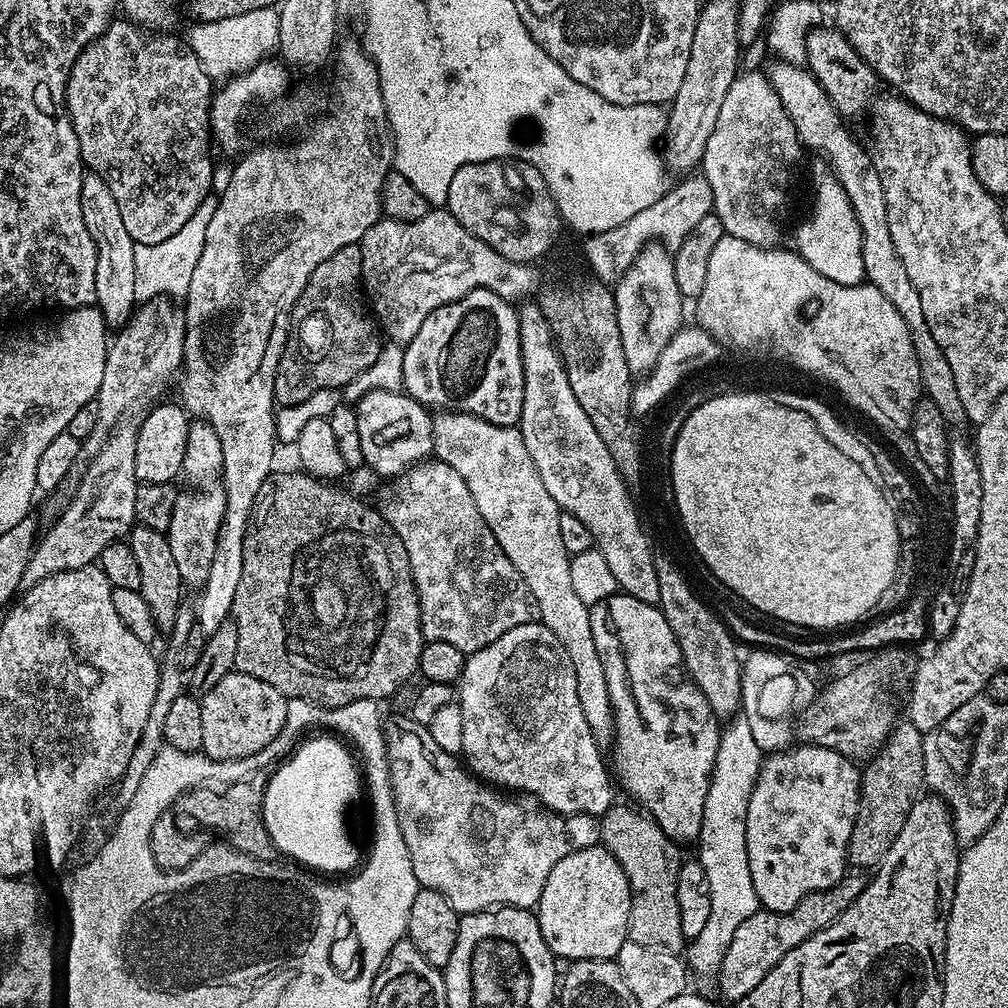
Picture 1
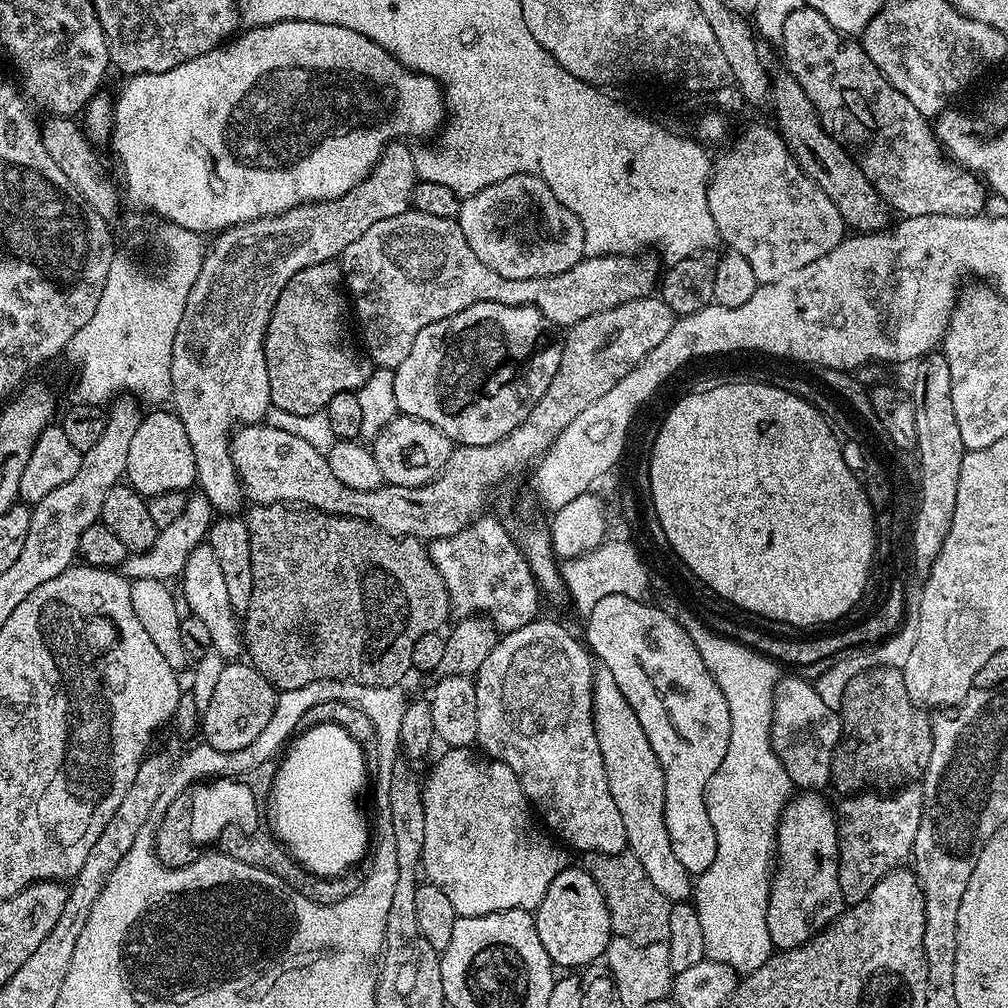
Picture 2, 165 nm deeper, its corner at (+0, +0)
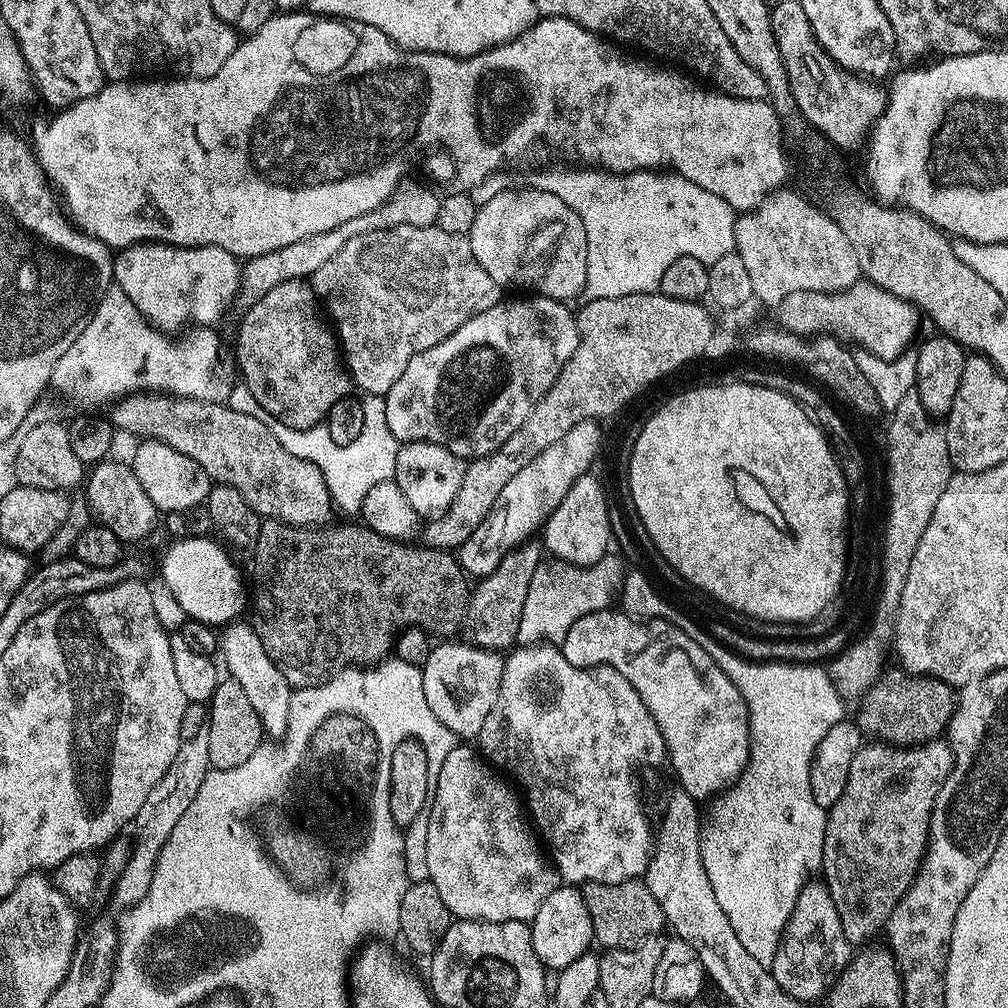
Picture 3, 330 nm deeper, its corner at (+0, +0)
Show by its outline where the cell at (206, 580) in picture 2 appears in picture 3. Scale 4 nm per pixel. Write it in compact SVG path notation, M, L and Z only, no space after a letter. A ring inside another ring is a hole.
M233 622L223 625L218 636L218 652L224 655L224 664L228 667L227 675L242 686L246 699L254 705L254 714L258 718L265 733L269 737L278 736L284 738L288 730L288 719L290 718L290 698L293 687L286 682L282 670L274 666L270 654L266 654L266 646L262 646L262 638L252 628L251 623Z

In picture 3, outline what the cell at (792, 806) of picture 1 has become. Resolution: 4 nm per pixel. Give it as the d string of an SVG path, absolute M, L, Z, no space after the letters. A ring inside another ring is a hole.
M809 882L798 894L798 902L794 902L794 910L784 927L778 950L771 964L772 976L782 986L787 996L793 996L805 1006L811 1005L811 1000L823 1001L833 984L842 975L854 955L854 945L848 941L842 930L842 918L838 918L838 910L834 906L834 898L830 898L828 887L823 882Z

